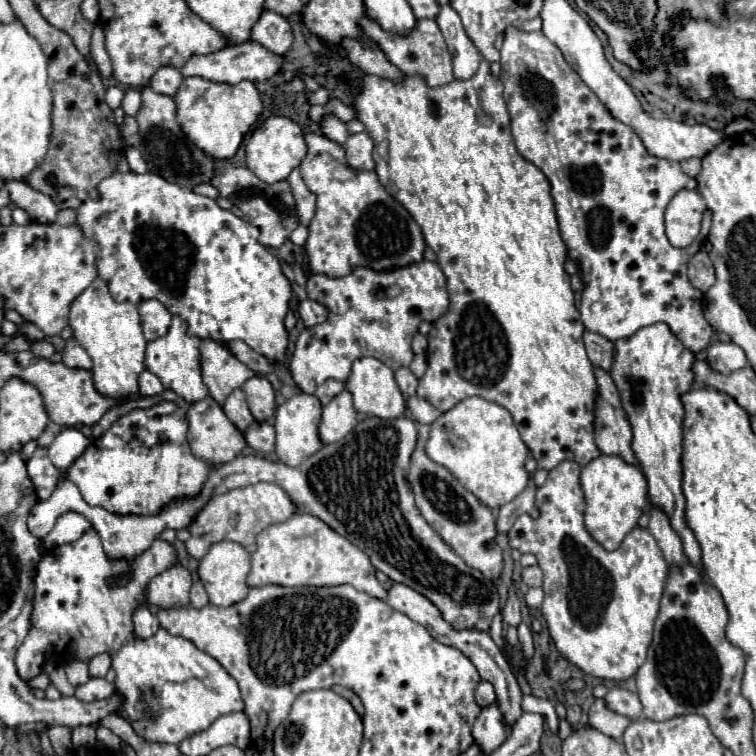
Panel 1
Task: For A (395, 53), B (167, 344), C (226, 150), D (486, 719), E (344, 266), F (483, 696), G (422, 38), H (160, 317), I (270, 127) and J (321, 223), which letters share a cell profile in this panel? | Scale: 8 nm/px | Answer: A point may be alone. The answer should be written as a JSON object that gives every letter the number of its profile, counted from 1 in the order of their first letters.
{"A":1,"B":2,"C":3,"D":4,"E":5,"F":6,"G":1,"H":7,"I":8,"J":5}

